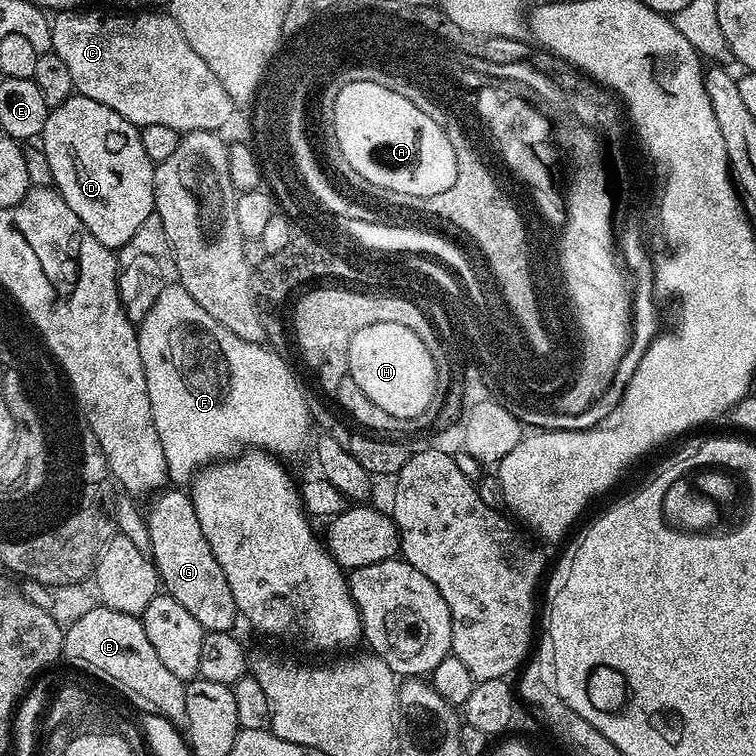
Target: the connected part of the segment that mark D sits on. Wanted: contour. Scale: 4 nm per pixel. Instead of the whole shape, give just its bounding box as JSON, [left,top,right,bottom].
[38,94,156,250]

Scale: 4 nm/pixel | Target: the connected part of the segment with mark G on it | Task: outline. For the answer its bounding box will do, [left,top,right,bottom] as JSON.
[146,486,238,632]

